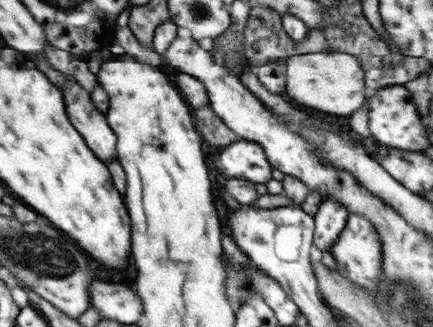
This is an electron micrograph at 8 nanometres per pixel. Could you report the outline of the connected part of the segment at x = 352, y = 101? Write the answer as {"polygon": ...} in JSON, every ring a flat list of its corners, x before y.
{"polygon":[[341,52,308,53,282,61,287,74,285,92,290,102,301,109,310,107,332,115,350,115,368,99,370,93,365,82,365,68,353,55]]}

